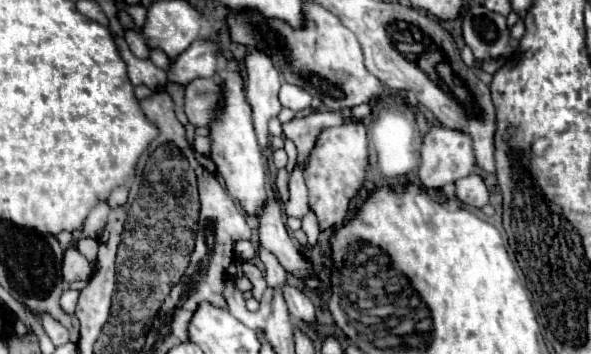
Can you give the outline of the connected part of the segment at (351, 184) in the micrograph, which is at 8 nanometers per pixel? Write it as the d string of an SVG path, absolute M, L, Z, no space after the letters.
M361 122L327 128L317 140L303 170L309 188L309 206L315 210L321 228L343 224L347 206L361 188L367 170L367 128Z

